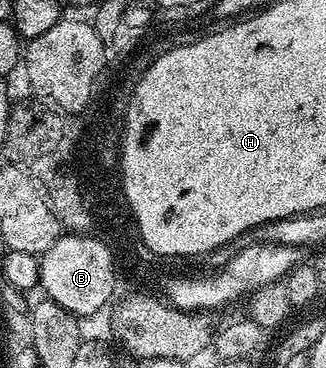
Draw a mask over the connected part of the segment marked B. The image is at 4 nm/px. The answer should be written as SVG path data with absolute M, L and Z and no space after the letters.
M64 233L58 241L54 241L54 245L50 245L50 249L45 255L39 256L40 260L40 287L42 288L43 294L47 298L51 299L52 302L59 305L59 307L65 307L67 311L77 317L87 317L92 313L95 313L100 308L100 303L104 302L105 295L108 295L109 287L112 285L112 275L111 275L111 263L109 262L108 252L105 251L104 247L101 247L101 238L92 237L92 239L86 239L90 237L85 237L80 233Z

